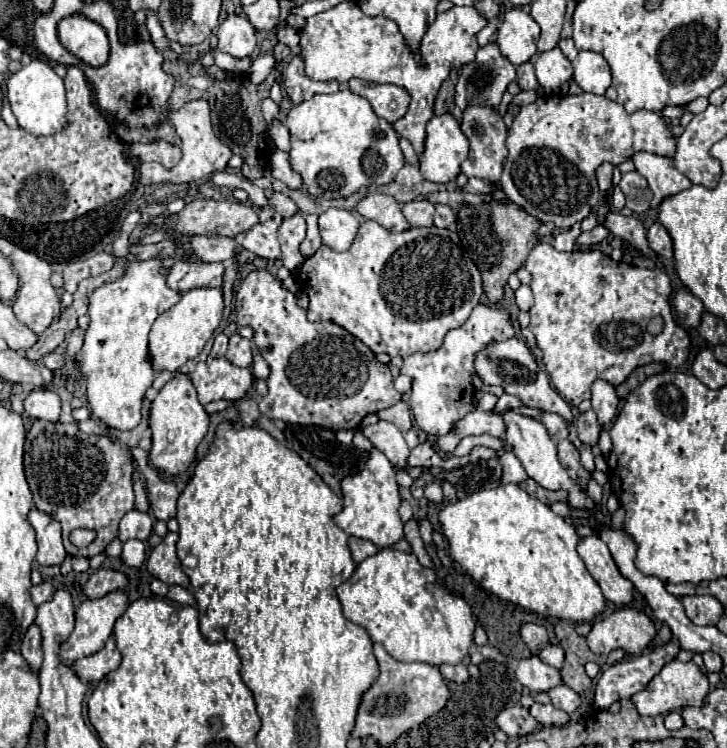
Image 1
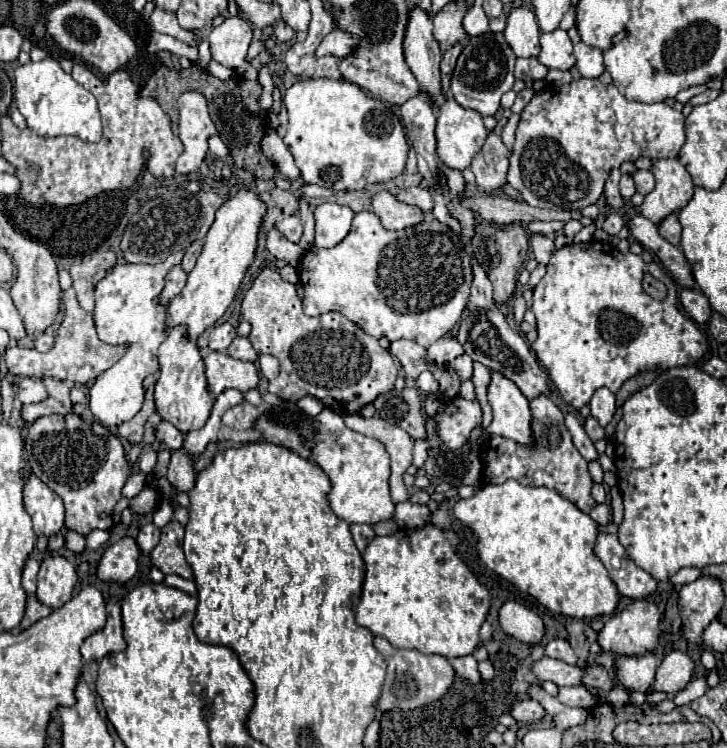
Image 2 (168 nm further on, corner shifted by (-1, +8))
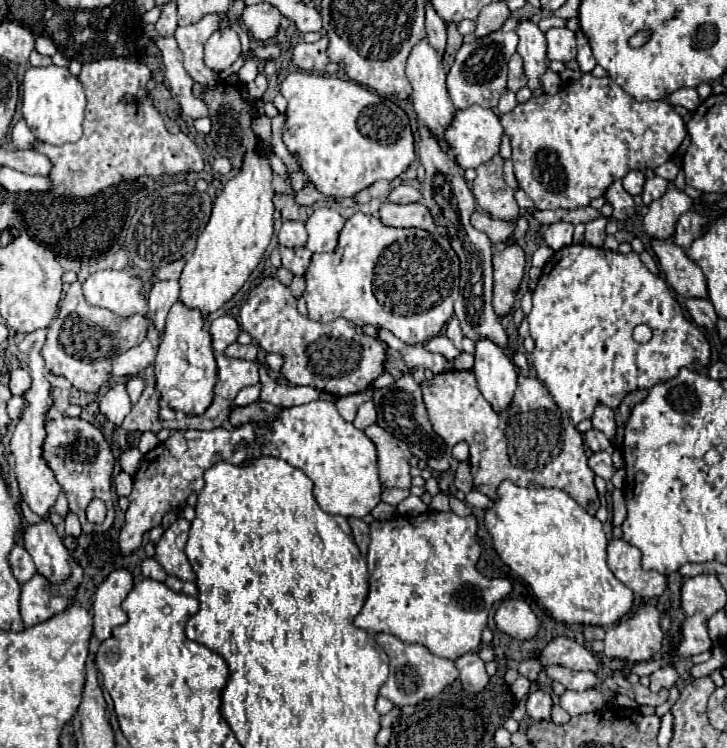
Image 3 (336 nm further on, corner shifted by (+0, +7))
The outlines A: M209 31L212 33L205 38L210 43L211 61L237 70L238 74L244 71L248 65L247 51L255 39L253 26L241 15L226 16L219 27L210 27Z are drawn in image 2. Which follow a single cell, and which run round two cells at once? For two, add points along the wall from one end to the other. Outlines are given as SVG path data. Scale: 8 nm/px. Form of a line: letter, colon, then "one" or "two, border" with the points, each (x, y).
A: one

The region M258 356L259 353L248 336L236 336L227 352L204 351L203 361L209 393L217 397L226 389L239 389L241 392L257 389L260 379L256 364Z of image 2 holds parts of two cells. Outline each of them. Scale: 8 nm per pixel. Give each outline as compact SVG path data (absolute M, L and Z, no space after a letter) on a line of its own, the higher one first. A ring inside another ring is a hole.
M236 336L232 343L230 343L230 346L228 346L227 352L228 355L234 357L234 359L246 362L251 361L252 363L256 363L259 356L259 353L257 353L252 343L250 343L248 336Z
M213 350L204 351L203 361L208 390L214 397L226 389L247 392L258 387L260 372L256 363L239 361L228 352Z

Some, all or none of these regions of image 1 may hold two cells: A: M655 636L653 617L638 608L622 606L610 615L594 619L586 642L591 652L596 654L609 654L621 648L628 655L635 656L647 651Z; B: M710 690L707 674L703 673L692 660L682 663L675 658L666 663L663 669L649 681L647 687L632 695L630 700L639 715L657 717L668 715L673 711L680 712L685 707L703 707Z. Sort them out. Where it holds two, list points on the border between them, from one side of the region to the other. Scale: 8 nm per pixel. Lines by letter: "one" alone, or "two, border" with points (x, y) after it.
A: one
B: one

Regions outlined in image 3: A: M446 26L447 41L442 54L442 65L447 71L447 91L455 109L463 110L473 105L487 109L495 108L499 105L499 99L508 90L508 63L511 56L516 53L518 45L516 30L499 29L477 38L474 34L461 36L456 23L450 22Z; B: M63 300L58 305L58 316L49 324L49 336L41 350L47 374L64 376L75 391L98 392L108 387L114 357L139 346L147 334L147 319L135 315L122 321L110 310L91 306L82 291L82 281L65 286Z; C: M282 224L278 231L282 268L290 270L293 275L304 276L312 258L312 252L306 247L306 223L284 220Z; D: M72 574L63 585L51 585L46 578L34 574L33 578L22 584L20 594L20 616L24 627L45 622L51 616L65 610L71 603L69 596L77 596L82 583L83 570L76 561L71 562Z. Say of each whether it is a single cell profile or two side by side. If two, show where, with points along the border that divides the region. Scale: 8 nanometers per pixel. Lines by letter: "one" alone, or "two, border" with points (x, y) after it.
A: two, border (464, 36), (462, 44), (455, 53), (454, 60), (448, 71)
B: one
C: two, border (279, 245), (287, 247), (305, 246)
D: one

